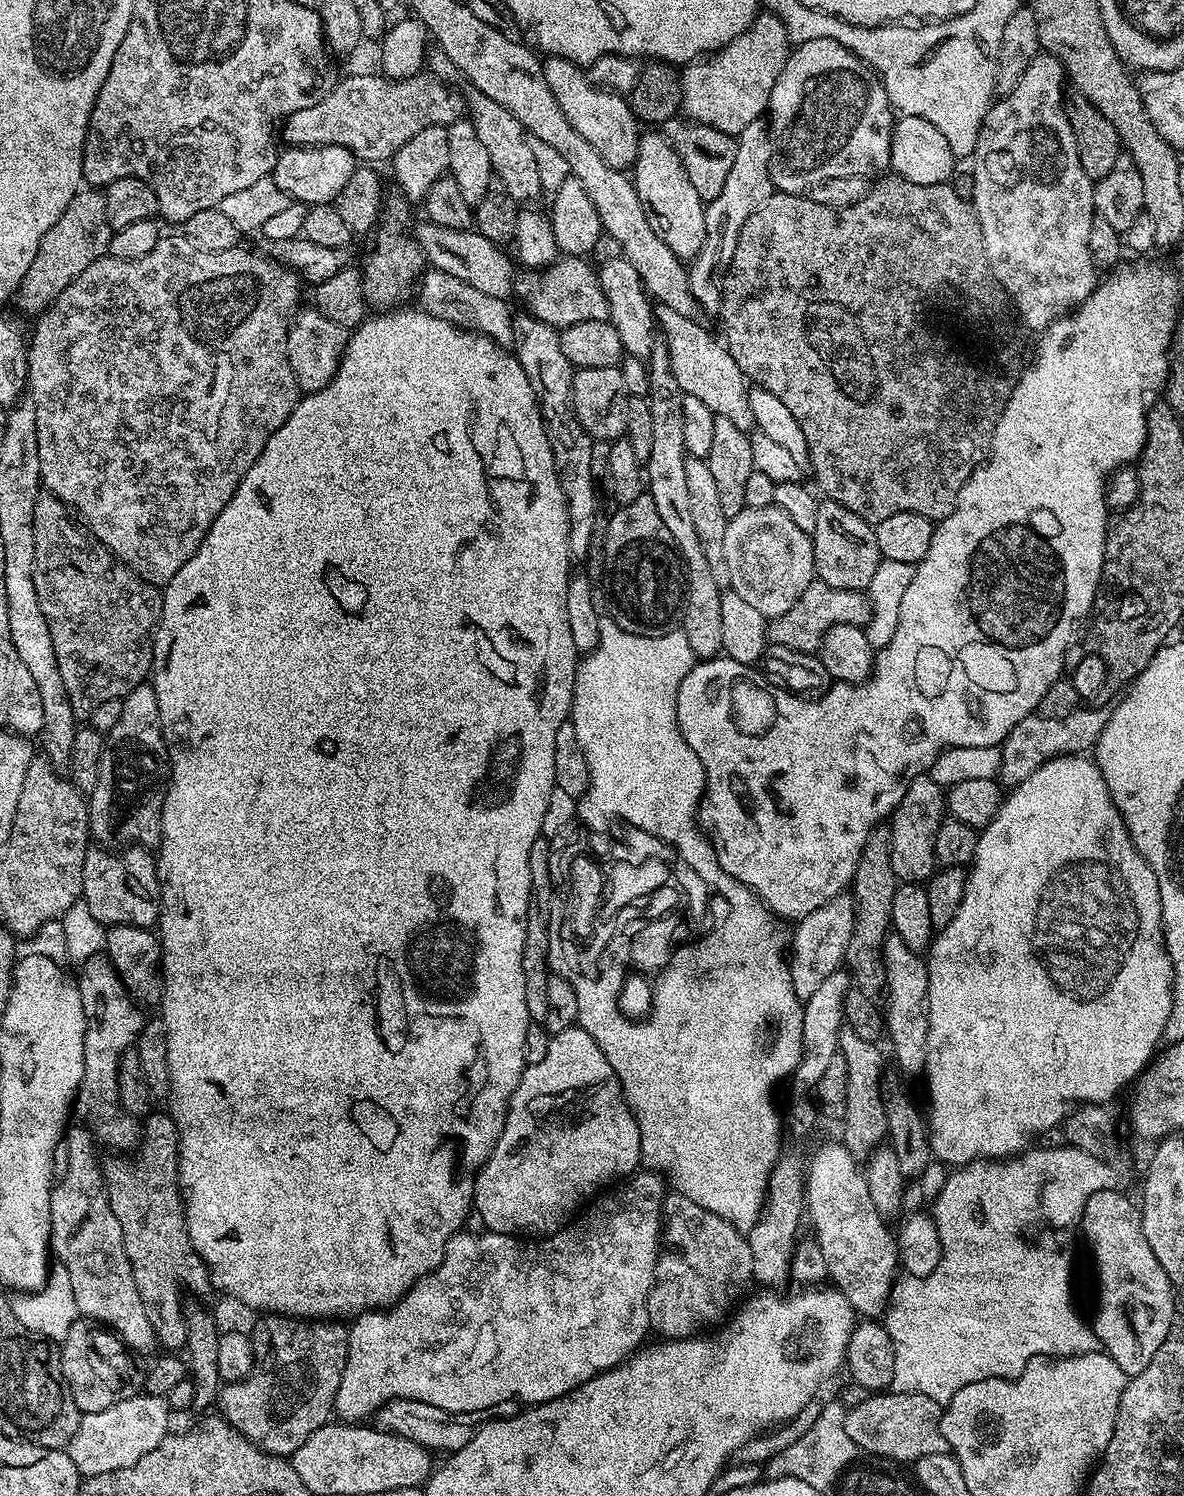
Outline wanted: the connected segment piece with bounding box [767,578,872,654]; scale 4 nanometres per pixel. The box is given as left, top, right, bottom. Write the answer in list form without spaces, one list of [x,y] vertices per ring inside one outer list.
[[[814,578],[810,582],[810,586],[806,586],[806,590],[802,590],[802,594],[796,599],[794,606],[790,606],[790,610],[786,610],[786,614],[771,617],[767,621],[767,639],[771,643],[786,646],[790,650],[816,654],[820,651],[820,643],[826,630],[839,624],[864,628],[871,623],[872,604],[864,592],[838,590],[834,586],[826,586],[826,582]]]

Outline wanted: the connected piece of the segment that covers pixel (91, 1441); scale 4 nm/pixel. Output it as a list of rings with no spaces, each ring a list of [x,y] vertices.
[[[133,1394],[106,1410],[85,1412],[70,1442],[76,1444],[76,1460],[84,1468],[96,1468],[96,1476],[133,1465],[170,1434],[170,1414],[172,1408],[165,1397],[147,1394]]]

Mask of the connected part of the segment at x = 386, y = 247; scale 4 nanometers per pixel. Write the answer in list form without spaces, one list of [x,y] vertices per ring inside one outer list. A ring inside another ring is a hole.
[[[403,198],[389,199],[382,209],[382,215],[375,229],[376,245],[368,261],[362,264],[364,277],[364,299],[376,310],[395,310],[407,305],[414,296],[414,281],[425,271],[426,261],[413,233],[408,230],[409,201]],[[416,276],[416,277],[415,277]],[[412,279],[413,284],[412,284]]]

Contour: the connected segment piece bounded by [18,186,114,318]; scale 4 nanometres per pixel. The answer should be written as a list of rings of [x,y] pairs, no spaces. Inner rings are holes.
[[[89,186],[77,192],[70,206],[62,210],[62,218],[58,218],[58,222],[50,226],[46,238],[42,238],[34,254],[34,262],[30,262],[26,278],[22,278],[18,289],[21,310],[31,318],[45,312],[58,298],[58,294],[62,294],[62,290],[66,290],[66,286],[70,286],[70,282],[74,282],[74,278],[86,270],[86,266],[108,255],[113,231],[108,221],[105,193]]]

